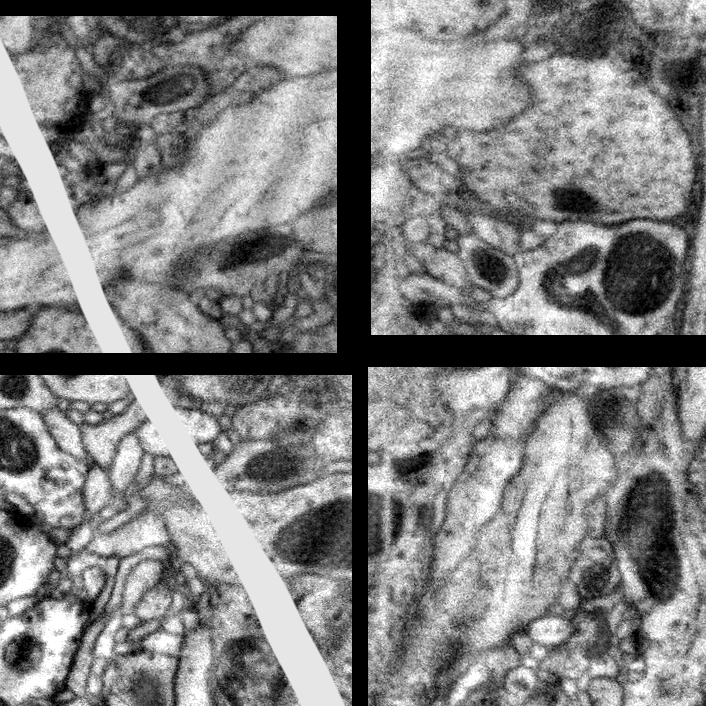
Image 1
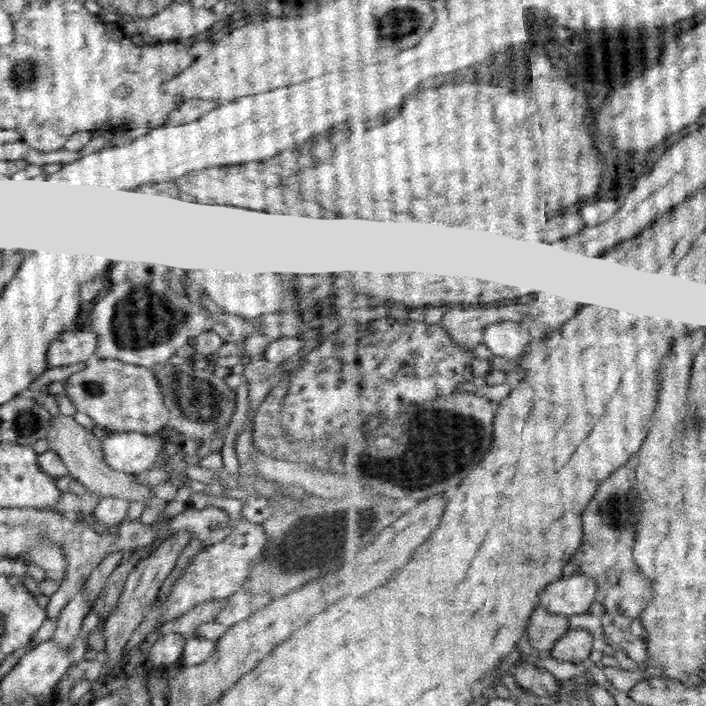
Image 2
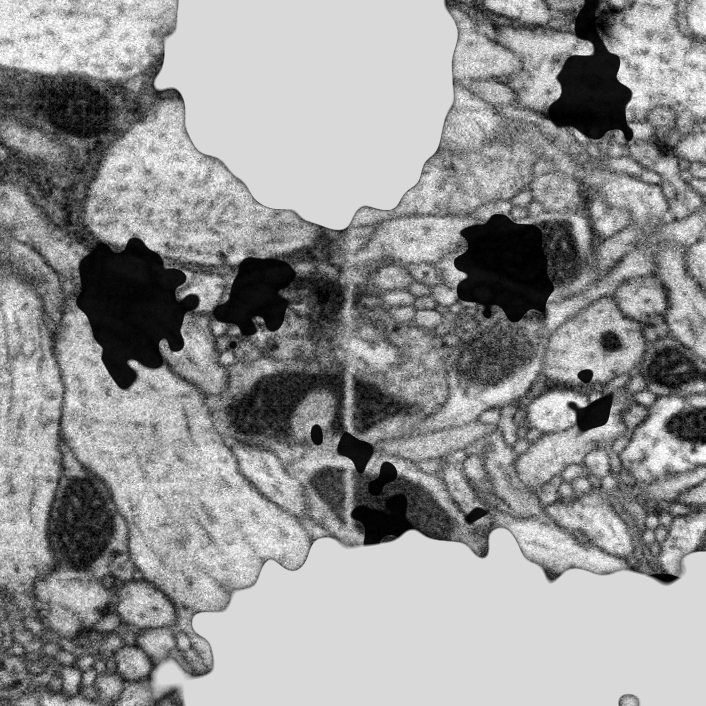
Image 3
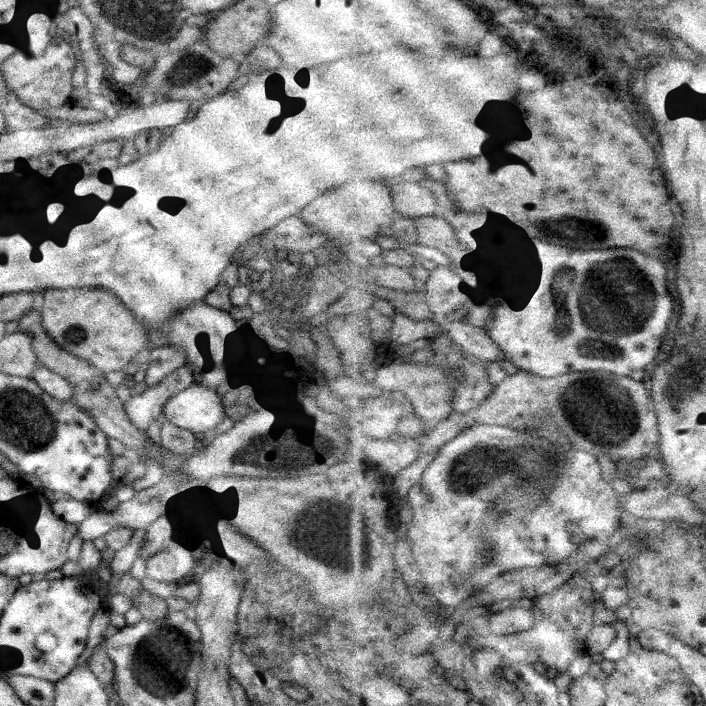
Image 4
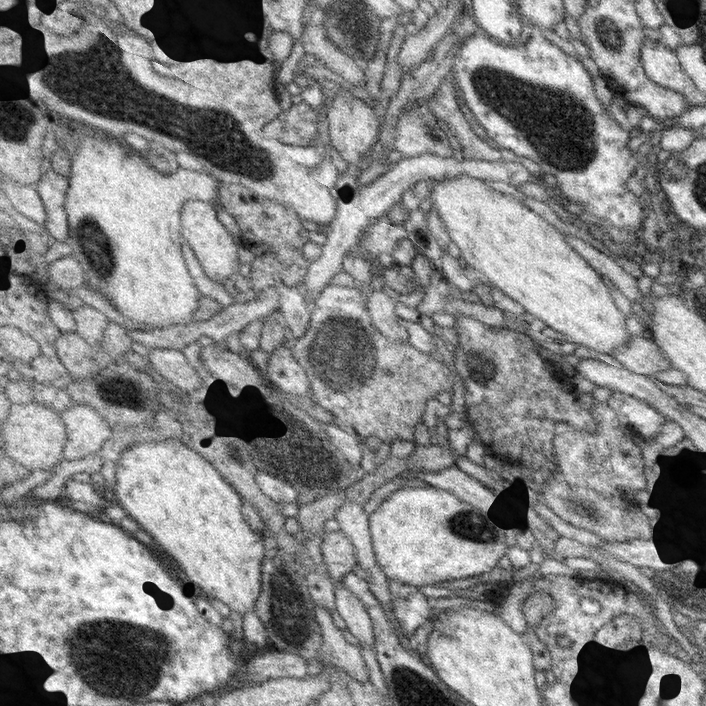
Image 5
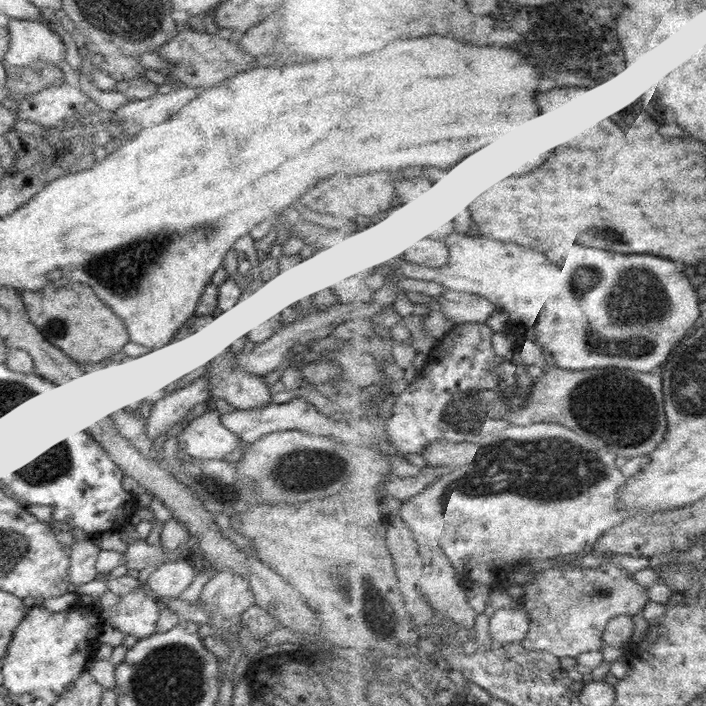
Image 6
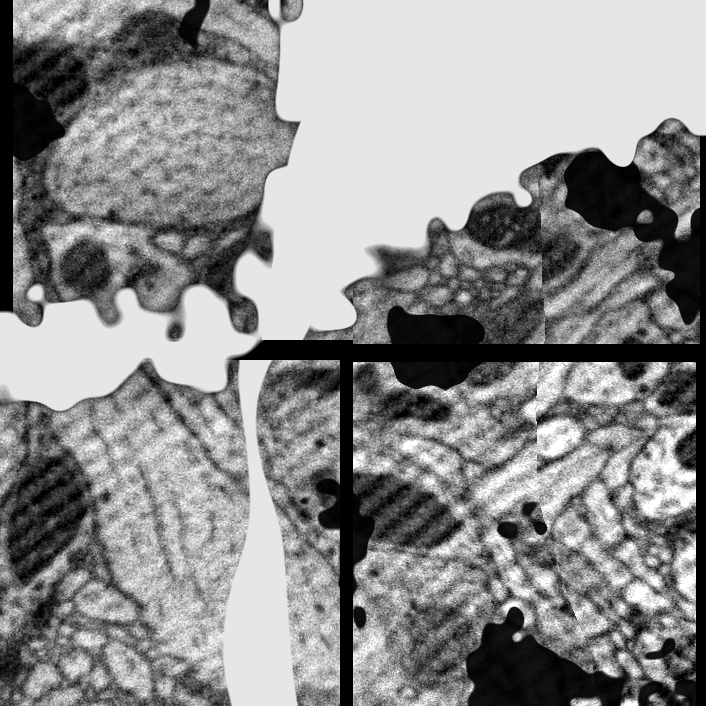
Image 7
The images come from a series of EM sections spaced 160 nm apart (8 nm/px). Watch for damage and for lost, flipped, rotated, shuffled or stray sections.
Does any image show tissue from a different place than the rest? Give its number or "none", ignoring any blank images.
5

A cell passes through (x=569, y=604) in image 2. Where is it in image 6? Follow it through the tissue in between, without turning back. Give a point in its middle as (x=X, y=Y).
(x=508, y=625)

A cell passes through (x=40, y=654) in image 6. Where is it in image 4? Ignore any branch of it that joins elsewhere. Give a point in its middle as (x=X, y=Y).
(x=63, y=607)

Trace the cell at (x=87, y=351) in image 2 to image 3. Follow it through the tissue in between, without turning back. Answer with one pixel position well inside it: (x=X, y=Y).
(x=643, y=299)

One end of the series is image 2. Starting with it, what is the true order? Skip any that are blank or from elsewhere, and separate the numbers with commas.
2, 3, 7, 1, 4, 6

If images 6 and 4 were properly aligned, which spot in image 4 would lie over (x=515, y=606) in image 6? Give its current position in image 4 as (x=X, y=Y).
(x=504, y=609)

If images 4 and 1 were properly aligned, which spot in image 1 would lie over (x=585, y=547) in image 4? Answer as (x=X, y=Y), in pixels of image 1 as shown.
(x=605, y=557)

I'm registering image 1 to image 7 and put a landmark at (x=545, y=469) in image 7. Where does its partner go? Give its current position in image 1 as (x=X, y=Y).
(x=155, y=470)

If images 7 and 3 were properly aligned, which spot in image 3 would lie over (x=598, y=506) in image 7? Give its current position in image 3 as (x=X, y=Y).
(x=587, y=481)

